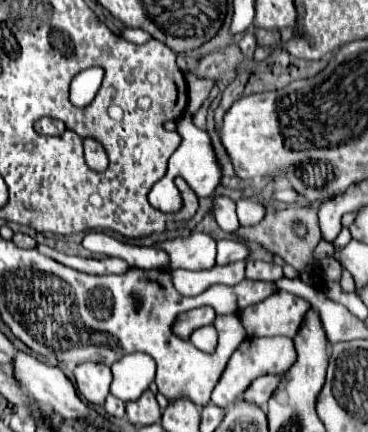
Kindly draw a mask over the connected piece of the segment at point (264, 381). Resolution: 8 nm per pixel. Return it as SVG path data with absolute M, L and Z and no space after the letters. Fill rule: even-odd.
M262 375L258 377L242 395L242 399L254 399L254 403L258 403L262 409L266 409L266 403L270 399L270 395L274 393L274 389L280 385L282 375Z

